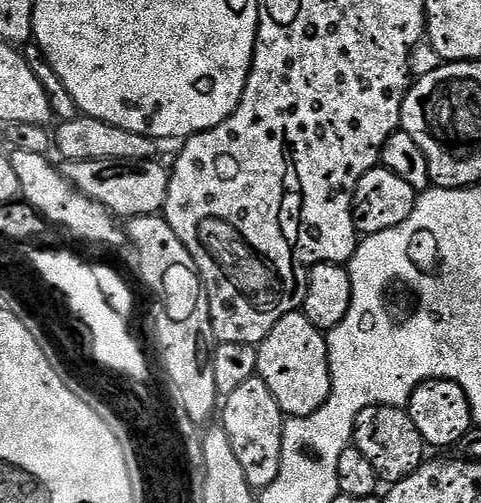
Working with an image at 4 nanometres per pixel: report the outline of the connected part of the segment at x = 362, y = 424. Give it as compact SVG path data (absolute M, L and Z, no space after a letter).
M369 406L361 410L355 423L353 447L361 450L365 458L369 458L373 470L377 470L380 481L390 486L409 478L425 462L425 445L421 430L413 426L413 418L407 413L406 407Z

